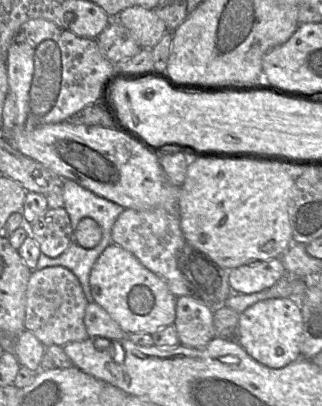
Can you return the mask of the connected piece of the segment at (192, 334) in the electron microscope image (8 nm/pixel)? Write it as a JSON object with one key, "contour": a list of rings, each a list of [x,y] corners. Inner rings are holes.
{"contour":[[[196,296],[176,297],[175,327],[179,344],[199,348],[216,337],[213,324],[213,310]]]}

